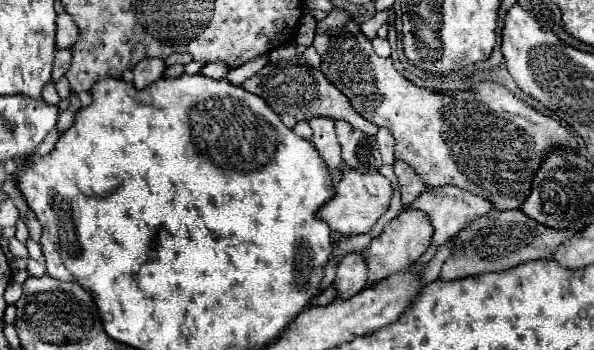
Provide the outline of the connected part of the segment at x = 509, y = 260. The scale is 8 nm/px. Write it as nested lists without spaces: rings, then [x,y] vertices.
[[[492,210],[484,216],[478,216],[474,222],[470,222],[454,236],[454,248],[440,270],[440,280],[480,276],[486,272],[504,272],[520,266],[522,262],[548,258],[572,234],[574,230],[554,232],[550,228],[542,228],[520,210],[506,210],[506,212]]]

